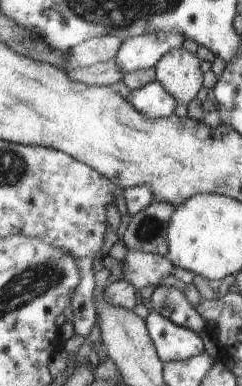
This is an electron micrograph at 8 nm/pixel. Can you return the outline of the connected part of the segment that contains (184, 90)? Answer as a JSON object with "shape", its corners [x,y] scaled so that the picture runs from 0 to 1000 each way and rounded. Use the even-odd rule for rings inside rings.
{"shape":[[[756,122],[686,135],[636,171],[645,210],[740,267],[777,269],[839,228],[822,148]]]}

